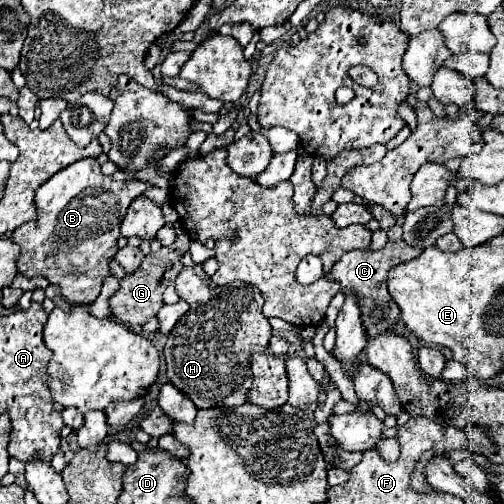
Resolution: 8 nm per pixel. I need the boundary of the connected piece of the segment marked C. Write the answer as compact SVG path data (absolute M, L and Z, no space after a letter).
M387 241L387 245L383 249L377 249L377 251L373 251L371 247L355 249L355 251L345 253L339 259L339 263L335 263L335 269L329 273L329 277L341 283L343 293L351 293L359 301L361 321L363 321L369 337L395 329L395 323L399 321L399 307L395 305L395 301L391 299L389 291L387 291L387 271L393 265L411 261L419 255L421 255L419 247L411 247L405 241Z

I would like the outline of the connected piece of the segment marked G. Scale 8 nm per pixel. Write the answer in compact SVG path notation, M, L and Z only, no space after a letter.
M179 221L174 225L177 233L177 239L173 245L169 247L161 247L159 251L151 251L149 255L143 257L139 269L135 273L125 273L125 277L119 281L119 289L107 299L109 301L109 309L111 309L111 317L117 319L117 323L123 323L127 327L135 327L135 325L143 325L147 323L151 317L157 315L157 311L163 305L163 291L167 287L169 281L173 281L179 273L179 269L183 267L181 263L181 255L189 249L191 239L185 233Z

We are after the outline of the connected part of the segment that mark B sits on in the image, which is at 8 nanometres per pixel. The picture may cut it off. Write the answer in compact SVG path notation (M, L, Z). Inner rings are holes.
M79 159L71 163L37 189L37 221L29 221L11 233L11 241L21 249L17 269L25 277L45 277L51 285L59 287L69 303L93 303L109 273L107 261L117 253L119 225L125 211L129 203L149 187L149 181L115 181L103 175L97 159Z

